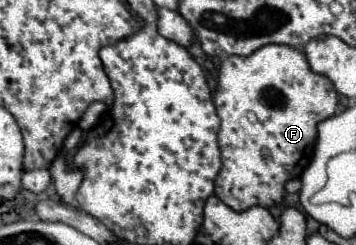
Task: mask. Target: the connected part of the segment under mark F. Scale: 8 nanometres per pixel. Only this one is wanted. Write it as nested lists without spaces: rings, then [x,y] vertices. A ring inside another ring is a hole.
[[[265,45],[249,57],[229,55],[227,59],[223,59],[213,103],[221,119],[217,143],[223,161],[221,173],[215,179],[215,197],[219,197],[227,207],[241,213],[243,209],[251,209],[255,205],[269,209],[283,203],[285,183],[299,177],[311,161],[317,123],[335,113],[339,99],[333,83],[309,69],[303,51],[287,45]]]

